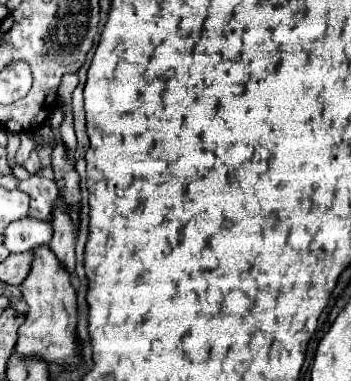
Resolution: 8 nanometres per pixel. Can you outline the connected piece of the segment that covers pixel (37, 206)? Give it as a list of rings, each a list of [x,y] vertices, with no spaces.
[[[33,174],[29,176],[27,180],[21,180],[19,190],[23,190],[25,194],[29,194],[31,202],[29,202],[29,216],[31,218],[37,218],[37,220],[45,220],[49,222],[51,220],[51,210],[53,210],[53,204],[55,200],[59,198],[59,190],[57,190],[57,184],[49,178],[43,178],[39,174]]]

